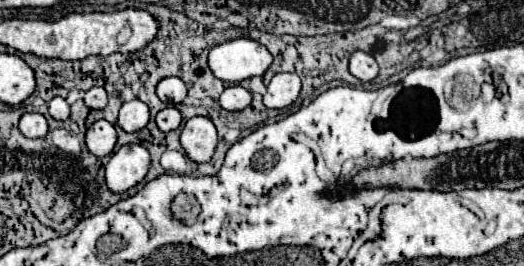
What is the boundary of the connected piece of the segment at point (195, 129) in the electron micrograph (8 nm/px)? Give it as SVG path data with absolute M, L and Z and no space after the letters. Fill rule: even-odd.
M194 116L194 118L186 120L182 134L180 134L180 142L190 160L208 162L216 150L216 142L218 142L212 120L204 118L204 116Z

